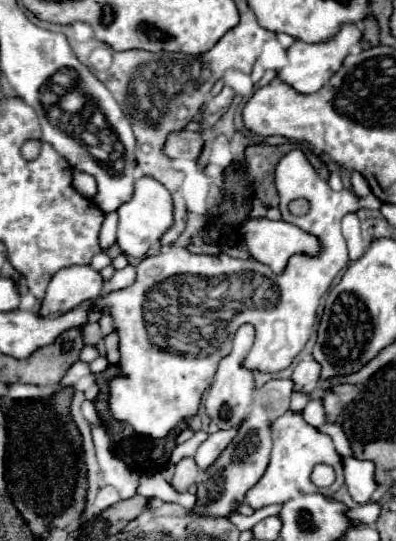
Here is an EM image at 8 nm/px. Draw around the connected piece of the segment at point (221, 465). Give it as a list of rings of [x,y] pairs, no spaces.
[[[272,379],[264,383],[260,389],[256,389],[254,403],[250,415],[244,419],[244,423],[238,427],[236,437],[232,443],[224,449],[224,453],[218,457],[218,461],[202,475],[198,483],[198,505],[194,513],[200,515],[212,515],[212,517],[226,517],[234,511],[238,503],[244,501],[244,495],[258,479],[264,475],[270,459],[272,449],[272,437],[270,437],[270,425],[274,419],[284,415],[290,405],[292,395],[292,383],[290,379]]]

